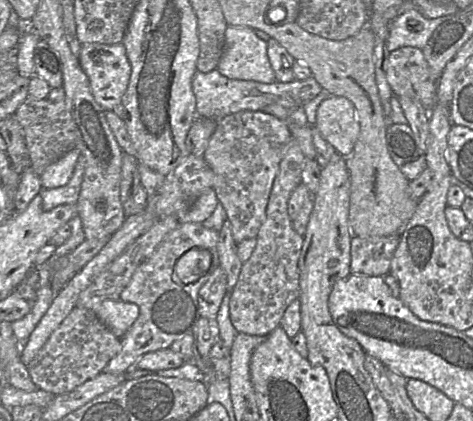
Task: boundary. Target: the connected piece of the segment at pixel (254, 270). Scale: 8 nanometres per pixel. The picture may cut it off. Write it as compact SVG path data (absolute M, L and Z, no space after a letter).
M292 137L283 153L278 173L273 182L266 208L266 218L256 236L256 247L250 258L243 263L237 283L230 294L229 317L233 327L238 333L267 336L272 330L279 326L287 307L298 298L300 292L298 261L304 242L304 236L296 232L293 227L292 218L288 212L288 200L294 189L301 184L301 173L306 159L301 146L295 138Z

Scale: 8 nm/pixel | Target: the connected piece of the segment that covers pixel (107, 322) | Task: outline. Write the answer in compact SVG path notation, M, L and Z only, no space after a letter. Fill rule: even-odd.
M117 299L104 301L95 306L92 311L115 336L122 339L137 319L139 308L134 303Z

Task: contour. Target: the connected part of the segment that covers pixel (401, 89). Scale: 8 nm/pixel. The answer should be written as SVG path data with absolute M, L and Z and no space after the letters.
M406 46L388 53L383 71L397 98L416 99L427 110L435 106L437 79L430 71L423 50Z

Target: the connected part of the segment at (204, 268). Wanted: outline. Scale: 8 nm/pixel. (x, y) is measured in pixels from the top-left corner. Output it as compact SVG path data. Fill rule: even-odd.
M192 248L176 262L174 272L183 283L196 282L213 270L212 253L203 248Z

